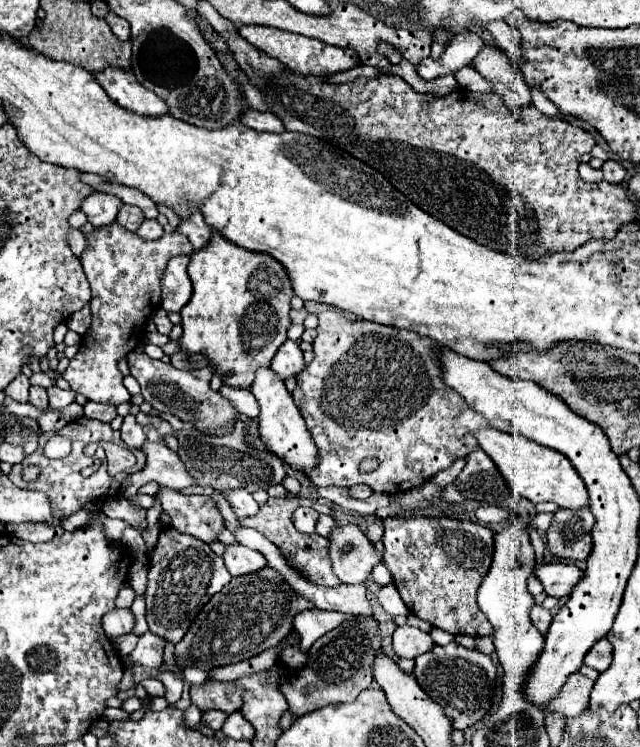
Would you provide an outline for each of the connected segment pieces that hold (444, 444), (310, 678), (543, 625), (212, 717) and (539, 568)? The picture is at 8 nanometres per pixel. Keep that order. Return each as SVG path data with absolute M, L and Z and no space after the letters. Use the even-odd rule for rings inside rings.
M325 311L319 313L313 351L315 359L297 375L293 399L319 449L319 467L309 473L309 481L315 487L353 487L363 483L373 491L395 495L423 485L455 459L467 457L479 447L473 433L487 429L489 421L467 407L465 399L443 383L435 345L427 337L373 321L351 321L343 313ZM365 457L375 457L379 467L371 473L361 473L359 463Z
M359 617L357 621L347 621L341 627L325 633L309 649L307 665L297 673L287 685L279 685L285 695L289 709L299 717L313 709L321 709L329 703L353 701L361 691L369 689L373 683L371 663L381 647L381 635L377 621L373 617Z
M533 605L531 607L531 611L529 611L529 617L531 617L531 621L533 621L533 625L545 635L547 633L547 627L549 627L549 623L551 623L551 611L547 611L547 609L543 609L541 605Z
M211 709L211 711L205 711L205 713L203 713L201 723L207 725L207 727L211 727L213 731L219 731L225 719L227 719L227 713L223 713L223 711L219 711L219 709Z
M543 561L541 565L535 565L533 575L543 583L547 595L563 599L573 591L573 587L579 581L579 575L583 575L583 571L575 563Z

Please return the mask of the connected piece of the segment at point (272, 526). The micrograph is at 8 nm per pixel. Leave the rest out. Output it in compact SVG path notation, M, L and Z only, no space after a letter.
M289 495L289 497L269 497L267 503L263 503L259 507L259 511L251 517L243 517L239 519L241 525L251 527L259 533L263 533L271 543L275 543L283 555L295 563L293 567L299 569L311 583L315 585L323 585L323 587L337 587L341 581L335 577L335 573L331 571L331 559L329 559L329 539L321 537L321 535L303 535L299 533L293 523L291 523L291 515L293 511L299 507L299 495Z

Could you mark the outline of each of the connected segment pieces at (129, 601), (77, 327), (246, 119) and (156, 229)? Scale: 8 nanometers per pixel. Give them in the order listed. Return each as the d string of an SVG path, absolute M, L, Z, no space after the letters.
M125 585L125 587L119 591L119 595L117 595L117 607L119 607L119 609L127 609L127 607L133 605L133 599L135 599L133 589L131 589L129 585Z
M83 307L71 319L67 319L67 327L79 335L85 335L89 325L91 325L91 309L89 307Z
M249 109L243 117L241 117L241 123L255 129L255 131L271 131L271 133L283 133L285 127L283 123L269 111L255 111L255 109Z
M145 219L143 225L137 229L137 235L141 239L145 239L145 241L155 241L155 239L159 239L163 235L163 227L155 219Z

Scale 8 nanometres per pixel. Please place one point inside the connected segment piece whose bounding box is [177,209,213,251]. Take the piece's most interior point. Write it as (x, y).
(199, 233)

